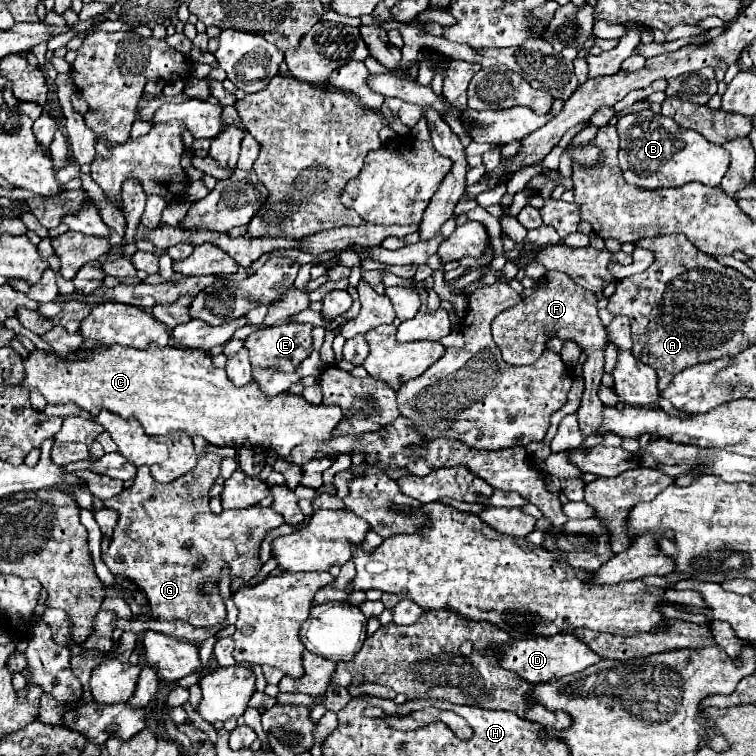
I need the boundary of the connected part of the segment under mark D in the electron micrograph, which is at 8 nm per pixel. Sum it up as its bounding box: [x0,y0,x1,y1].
[500,635,602,683]

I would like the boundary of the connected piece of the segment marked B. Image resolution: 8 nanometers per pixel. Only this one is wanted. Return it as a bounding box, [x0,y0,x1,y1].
[616,109,730,189]

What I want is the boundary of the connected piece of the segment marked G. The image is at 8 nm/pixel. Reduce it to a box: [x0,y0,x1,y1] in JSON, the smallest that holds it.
[102,436,284,627]

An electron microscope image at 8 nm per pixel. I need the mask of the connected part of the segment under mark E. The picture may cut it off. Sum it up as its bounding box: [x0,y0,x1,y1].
[244,323,312,373]

